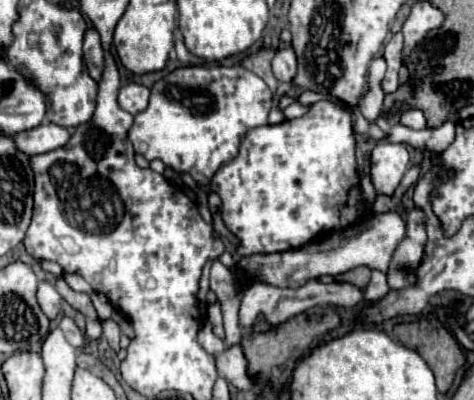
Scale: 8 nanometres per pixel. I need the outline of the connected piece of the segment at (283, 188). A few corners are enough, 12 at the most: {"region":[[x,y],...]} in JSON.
{"region":[[343,104],[249,130],[213,176],[241,256],[367,214]]}

